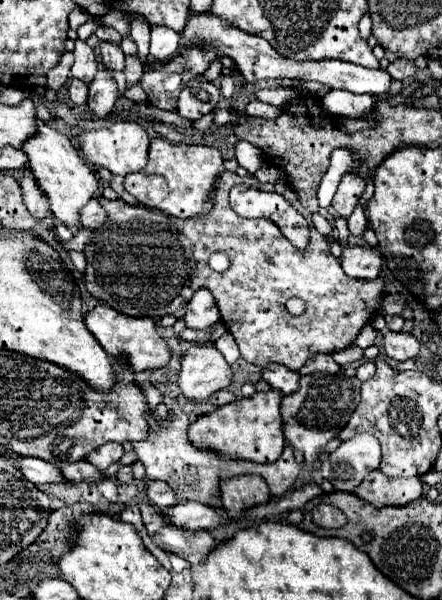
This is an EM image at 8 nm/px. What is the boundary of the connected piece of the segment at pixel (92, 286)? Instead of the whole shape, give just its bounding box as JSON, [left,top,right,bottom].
[84,172,384,370]

